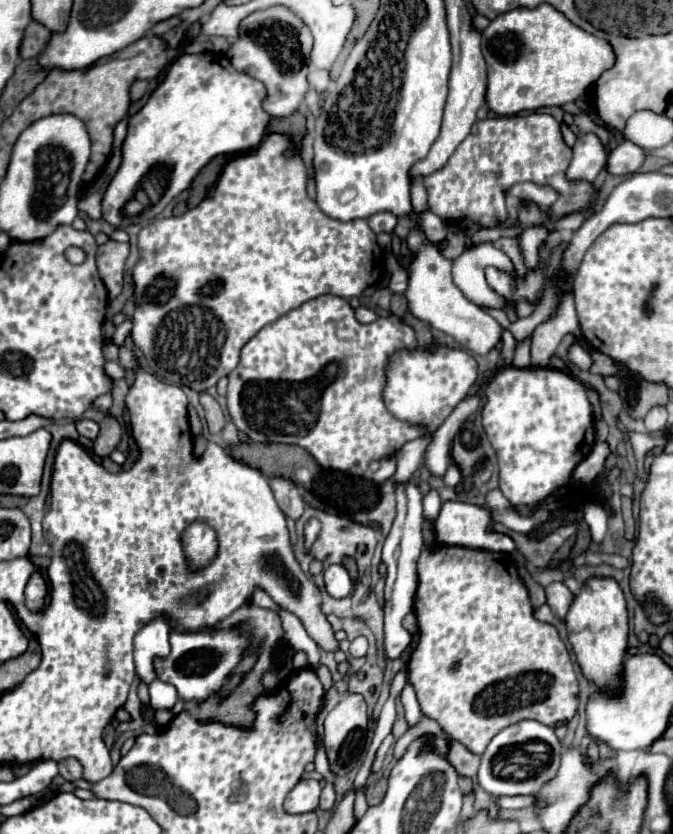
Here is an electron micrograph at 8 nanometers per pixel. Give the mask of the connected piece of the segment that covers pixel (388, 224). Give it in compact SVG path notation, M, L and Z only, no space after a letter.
M383 211L383 213L375 213L367 221L369 221L369 227L375 233L391 233L395 229L395 225L397 225L397 215L393 215L389 211Z

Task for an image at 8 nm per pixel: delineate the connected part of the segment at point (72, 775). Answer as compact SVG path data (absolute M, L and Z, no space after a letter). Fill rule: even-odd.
M65 759L65 761L59 761L59 773L67 781L77 781L83 777L83 765L77 759Z

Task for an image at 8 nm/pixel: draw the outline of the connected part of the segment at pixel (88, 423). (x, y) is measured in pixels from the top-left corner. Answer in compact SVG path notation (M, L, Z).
M79 419L75 425L77 425L79 435L83 435L83 437L95 439L99 435L99 425L95 421L91 421L91 419Z

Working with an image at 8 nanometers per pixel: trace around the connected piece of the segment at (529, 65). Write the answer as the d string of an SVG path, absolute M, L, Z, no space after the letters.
M543 3L535 9L513 9L495 17L481 31L481 49L487 61L487 107L495 115L517 115L521 111L535 111L551 105L565 105L569 101L577 101L595 81L597 77L613 65L613 49L605 39L599 39L577 25L573 25L563 13L559 13L549 3Z

